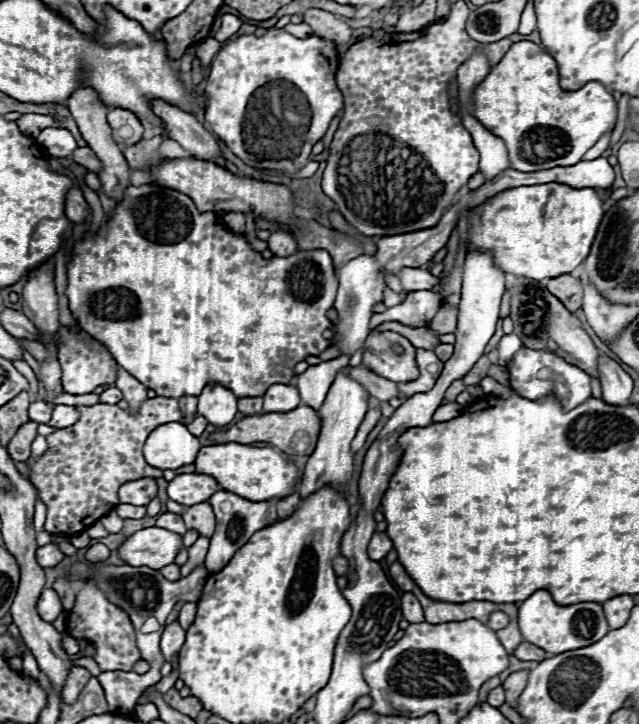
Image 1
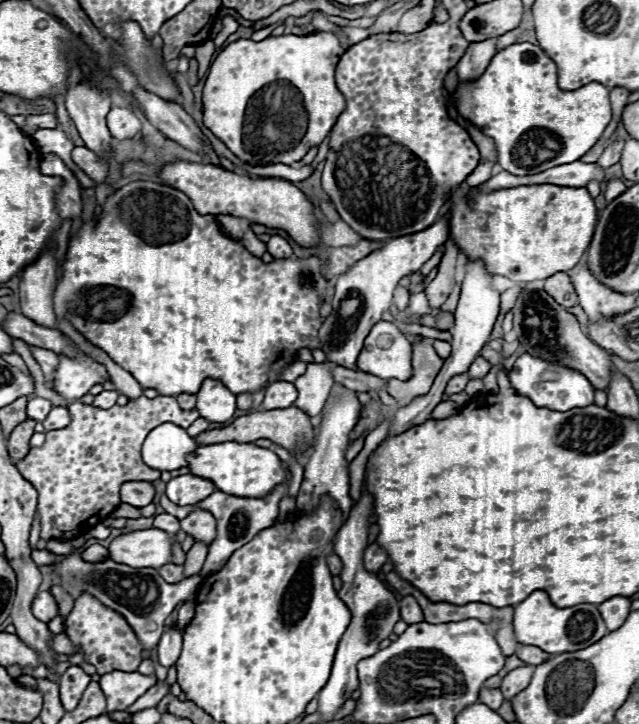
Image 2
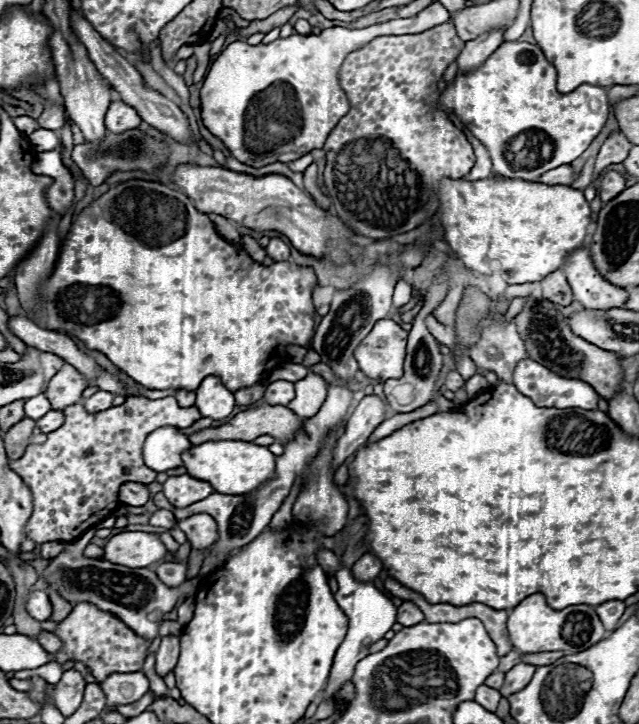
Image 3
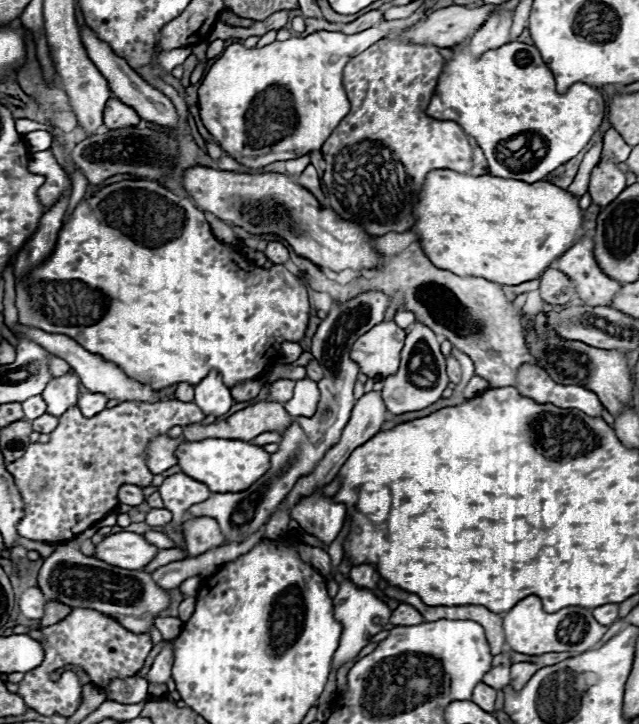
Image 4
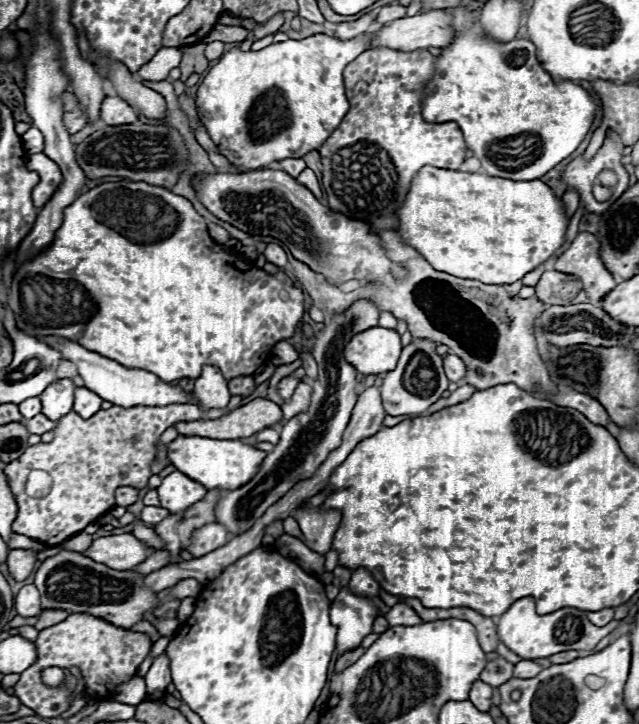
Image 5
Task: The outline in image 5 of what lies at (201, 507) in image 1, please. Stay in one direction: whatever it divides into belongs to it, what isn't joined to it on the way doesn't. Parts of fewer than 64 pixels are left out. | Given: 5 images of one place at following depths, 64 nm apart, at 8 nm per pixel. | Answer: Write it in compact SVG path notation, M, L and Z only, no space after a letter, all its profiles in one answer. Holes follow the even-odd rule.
M216 522L214 524L204 524L202 528L196 528L192 532L188 552L198 558L198 556L204 556L206 552L212 552L214 548L224 546L228 540L230 540L230 534L226 532L226 528L222 528Z

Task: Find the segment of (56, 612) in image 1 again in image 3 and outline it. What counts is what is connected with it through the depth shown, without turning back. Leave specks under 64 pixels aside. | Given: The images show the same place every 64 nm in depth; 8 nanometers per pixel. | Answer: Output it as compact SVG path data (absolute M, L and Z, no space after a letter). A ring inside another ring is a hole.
M42 590L32 592L30 598L28 598L28 602L26 602L26 610L28 610L28 614L30 614L34 620L38 620L38 622L48 620L48 618L52 616L52 604L50 604L50 600L48 600L48 594L42 592Z

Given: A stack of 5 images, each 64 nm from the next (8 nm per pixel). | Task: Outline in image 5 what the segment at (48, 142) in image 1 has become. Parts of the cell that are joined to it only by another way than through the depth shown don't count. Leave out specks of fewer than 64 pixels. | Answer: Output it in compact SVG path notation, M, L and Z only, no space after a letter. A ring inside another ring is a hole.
M30 128L26 134L22 134L22 138L24 138L24 146L26 146L26 150L30 154L42 152L42 148L44 148L44 136L42 136L42 132L38 128Z

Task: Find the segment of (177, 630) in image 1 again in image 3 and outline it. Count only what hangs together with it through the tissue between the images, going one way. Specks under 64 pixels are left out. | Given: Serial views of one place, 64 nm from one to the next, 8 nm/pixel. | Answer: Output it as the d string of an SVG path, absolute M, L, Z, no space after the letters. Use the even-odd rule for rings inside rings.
M162 636L162 644L156 652L156 672L160 676L166 676L170 670L174 670L178 662L180 652L180 638L178 636Z

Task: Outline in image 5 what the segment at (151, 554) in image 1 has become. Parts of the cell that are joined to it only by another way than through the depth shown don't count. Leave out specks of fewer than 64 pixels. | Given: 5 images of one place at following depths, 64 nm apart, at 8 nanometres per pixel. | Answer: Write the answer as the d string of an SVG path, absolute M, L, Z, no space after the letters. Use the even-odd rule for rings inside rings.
M128 532L128 534L114 534L114 536L98 538L82 554L114 570L134 570L152 552L154 548L148 548L142 540L138 540L134 534Z

